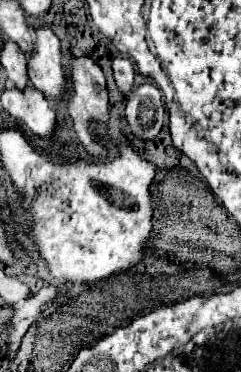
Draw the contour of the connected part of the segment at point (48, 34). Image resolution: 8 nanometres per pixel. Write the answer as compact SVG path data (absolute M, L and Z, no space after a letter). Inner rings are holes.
M36 28L34 50L28 56L28 78L46 96L60 100L66 94L60 40L50 28Z

